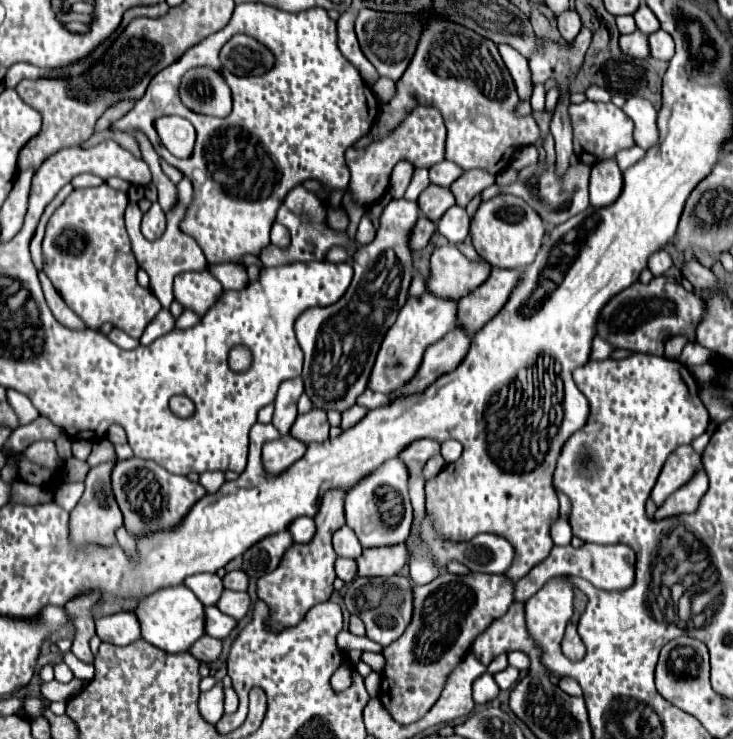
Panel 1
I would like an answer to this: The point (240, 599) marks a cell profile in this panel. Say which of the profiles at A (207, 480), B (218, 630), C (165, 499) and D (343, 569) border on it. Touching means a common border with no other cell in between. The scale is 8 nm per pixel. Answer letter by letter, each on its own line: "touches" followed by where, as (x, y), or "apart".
A: apart
B: touches (225, 613)
C: apart
D: apart

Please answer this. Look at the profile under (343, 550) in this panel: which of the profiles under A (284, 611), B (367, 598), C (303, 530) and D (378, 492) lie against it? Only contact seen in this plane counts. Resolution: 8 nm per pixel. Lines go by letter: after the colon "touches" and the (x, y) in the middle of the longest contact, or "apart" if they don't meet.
A: touches (331, 540)
B: apart
C: apart
D: touches (355, 534)

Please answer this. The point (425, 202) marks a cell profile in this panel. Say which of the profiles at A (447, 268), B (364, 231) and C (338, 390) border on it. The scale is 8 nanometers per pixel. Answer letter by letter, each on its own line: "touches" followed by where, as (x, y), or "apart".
A: apart
B: apart
C: touches (418, 207)

